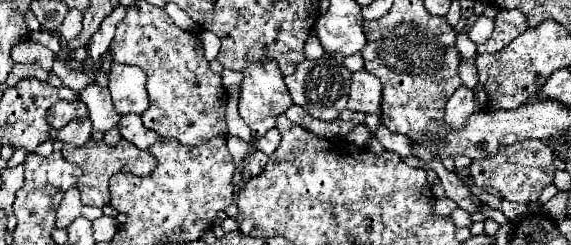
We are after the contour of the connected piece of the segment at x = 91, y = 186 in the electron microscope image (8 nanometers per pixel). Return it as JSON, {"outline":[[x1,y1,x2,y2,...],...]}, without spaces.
{"outline":[[89,140,85,146,73,146,73,144,63,144,63,158,69,162,75,162,77,166,81,166,83,176,79,178,79,182,75,184,75,188,81,194,81,202,85,206,97,206,103,208,109,204,109,178,119,172,133,172,137,176,149,176,153,172,153,164,157,164,157,160,149,154,143,152,139,148,135,148,131,142,127,140,119,140,117,146,109,146,103,140]]}

